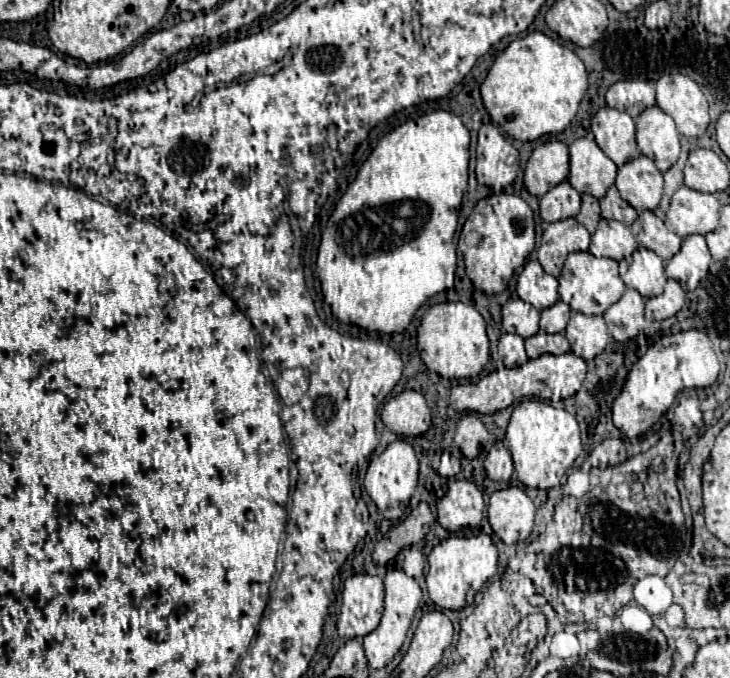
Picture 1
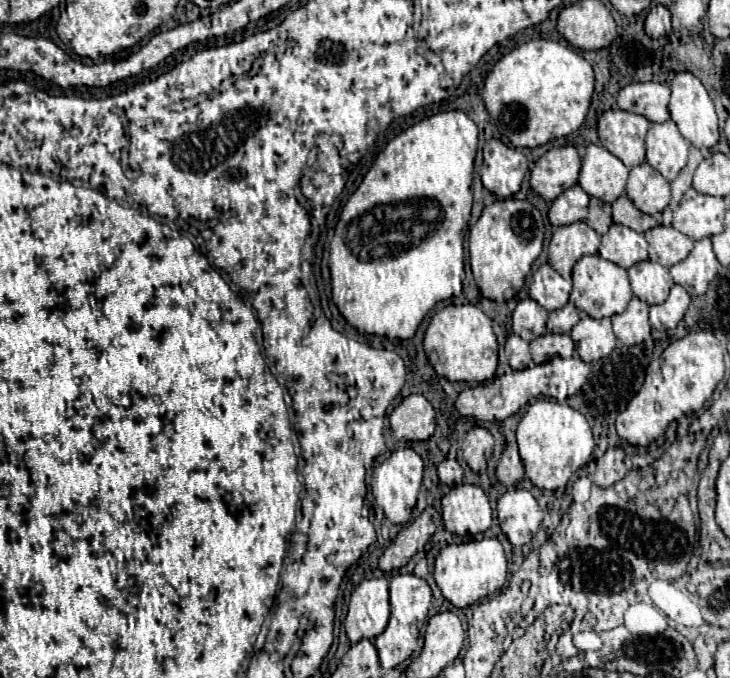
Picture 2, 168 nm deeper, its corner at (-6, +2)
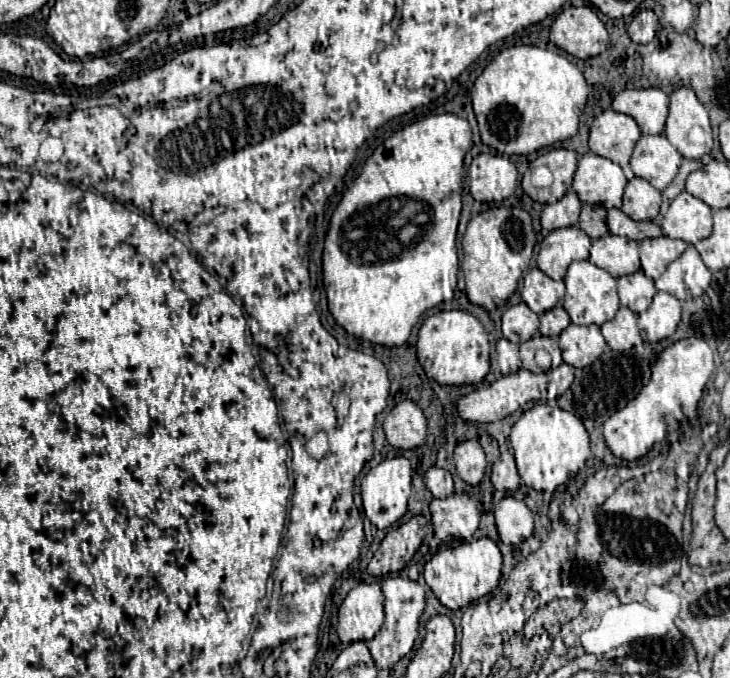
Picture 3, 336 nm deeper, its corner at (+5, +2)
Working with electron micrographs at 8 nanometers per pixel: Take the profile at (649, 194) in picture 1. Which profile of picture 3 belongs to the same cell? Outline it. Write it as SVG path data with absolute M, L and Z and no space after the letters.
M631 178L625 186L621 210L633 220L653 220L659 214L661 192L645 178Z

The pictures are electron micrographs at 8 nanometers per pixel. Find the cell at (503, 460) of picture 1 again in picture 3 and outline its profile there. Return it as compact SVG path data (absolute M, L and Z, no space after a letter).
M503 452L493 464L491 482L501 492L515 492L519 488L519 474L515 468L515 458L511 452Z

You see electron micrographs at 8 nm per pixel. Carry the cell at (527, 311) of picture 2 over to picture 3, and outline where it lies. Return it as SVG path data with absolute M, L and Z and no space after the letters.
M519 302L505 310L503 314L503 336L513 342L521 344L529 340L539 330L539 316L529 310L525 302Z

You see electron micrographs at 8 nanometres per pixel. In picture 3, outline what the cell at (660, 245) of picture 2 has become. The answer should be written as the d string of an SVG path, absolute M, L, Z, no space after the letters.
M659 236L659 238L645 238L639 242L639 256L641 256L641 270L657 280L665 268L679 256L685 252L689 244L685 244L683 240L673 240L667 236Z

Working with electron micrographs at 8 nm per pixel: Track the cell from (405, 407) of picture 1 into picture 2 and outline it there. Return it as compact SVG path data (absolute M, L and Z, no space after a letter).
M410 394L390 414L390 426L398 440L428 440L434 434L434 408L422 394Z

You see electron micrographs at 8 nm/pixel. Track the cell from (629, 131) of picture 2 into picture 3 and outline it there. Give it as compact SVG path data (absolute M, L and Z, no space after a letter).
M605 110L591 124L589 148L593 154L605 156L621 168L627 168L639 136L641 130L631 116L615 110Z

